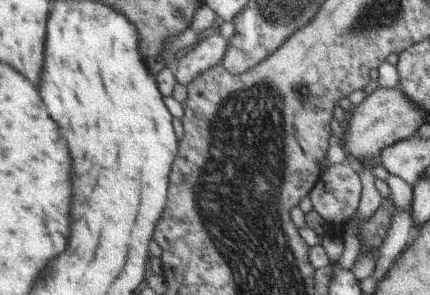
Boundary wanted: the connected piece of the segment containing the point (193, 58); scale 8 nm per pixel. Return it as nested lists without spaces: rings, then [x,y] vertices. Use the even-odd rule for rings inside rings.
[[[221,33],[199,37],[197,44],[177,61],[176,82],[185,87],[203,70],[221,62],[227,50],[228,40],[223,38]]]

